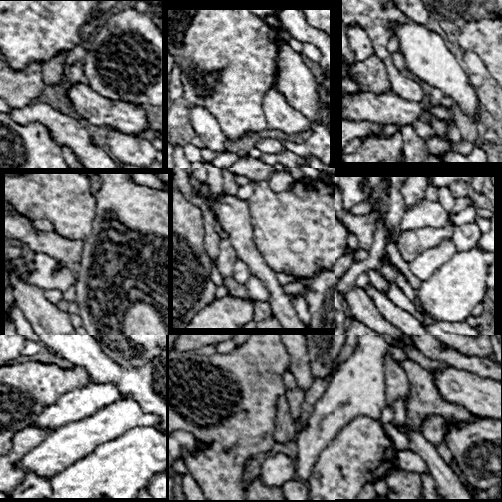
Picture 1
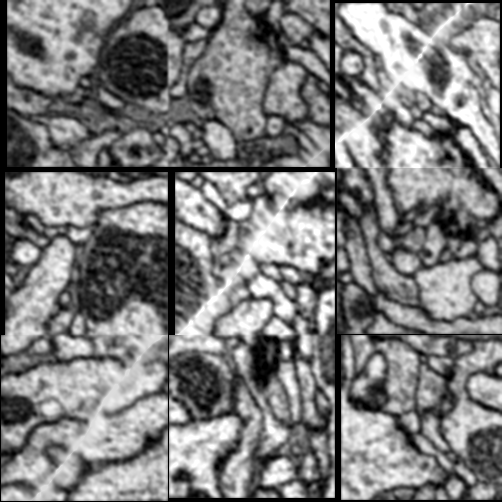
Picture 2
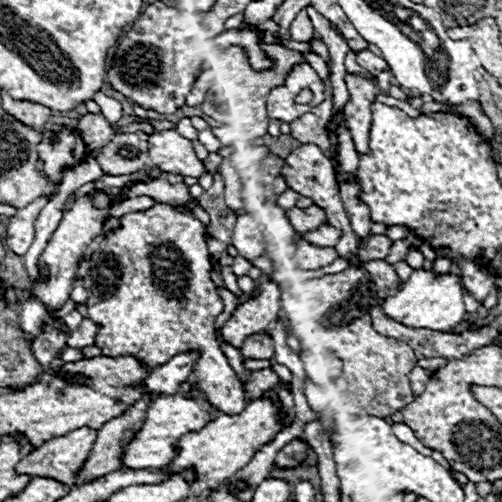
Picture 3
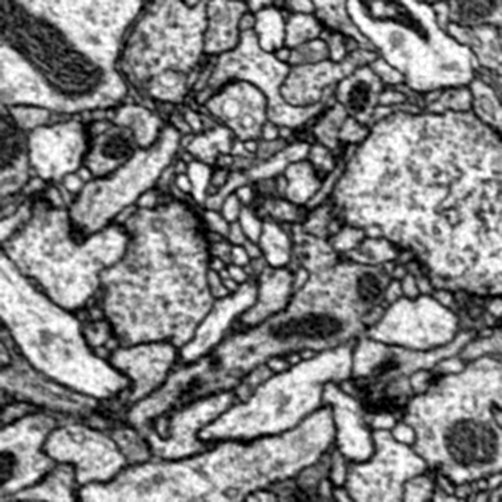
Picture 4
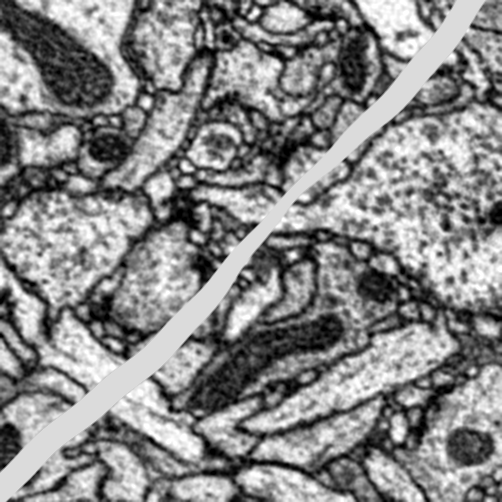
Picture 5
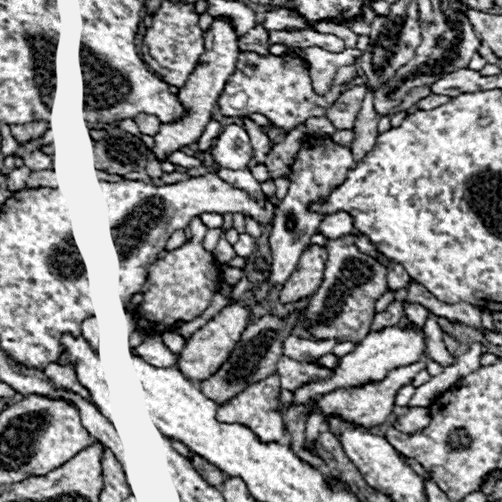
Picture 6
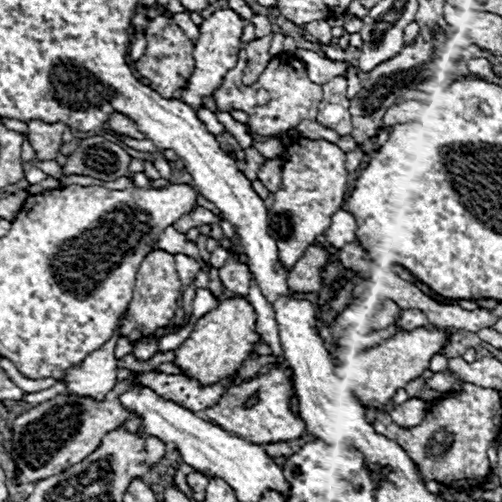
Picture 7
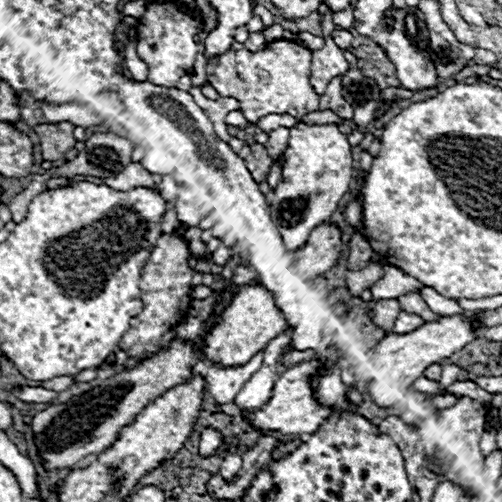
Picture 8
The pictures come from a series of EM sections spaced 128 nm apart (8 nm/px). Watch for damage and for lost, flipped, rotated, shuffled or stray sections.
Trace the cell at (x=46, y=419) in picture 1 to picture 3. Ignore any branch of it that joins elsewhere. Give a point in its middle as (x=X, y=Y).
(x=165, y=380)

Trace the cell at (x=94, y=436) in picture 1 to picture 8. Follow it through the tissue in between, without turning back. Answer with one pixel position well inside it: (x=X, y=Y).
(x=293, y=410)

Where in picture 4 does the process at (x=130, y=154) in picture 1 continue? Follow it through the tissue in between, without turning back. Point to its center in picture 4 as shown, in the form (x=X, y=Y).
(x=113, y=148)

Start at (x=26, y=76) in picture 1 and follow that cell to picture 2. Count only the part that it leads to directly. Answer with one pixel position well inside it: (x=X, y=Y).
(x=28, y=103)

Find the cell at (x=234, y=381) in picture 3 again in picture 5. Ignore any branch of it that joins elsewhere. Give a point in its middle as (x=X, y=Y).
(x=164, y=276)

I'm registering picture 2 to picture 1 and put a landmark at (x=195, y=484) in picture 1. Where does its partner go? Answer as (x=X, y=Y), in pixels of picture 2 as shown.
(x=198, y=478)

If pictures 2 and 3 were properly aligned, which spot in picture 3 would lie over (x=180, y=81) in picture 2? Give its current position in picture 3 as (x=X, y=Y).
(x=191, y=83)

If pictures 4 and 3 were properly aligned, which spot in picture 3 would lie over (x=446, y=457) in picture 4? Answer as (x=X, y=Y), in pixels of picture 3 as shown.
(x=444, y=452)

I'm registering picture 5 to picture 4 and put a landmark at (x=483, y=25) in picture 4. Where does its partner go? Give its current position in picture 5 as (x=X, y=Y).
(x=491, y=33)

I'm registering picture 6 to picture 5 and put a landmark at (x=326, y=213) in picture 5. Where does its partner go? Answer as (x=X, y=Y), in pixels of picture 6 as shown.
(x=328, y=207)

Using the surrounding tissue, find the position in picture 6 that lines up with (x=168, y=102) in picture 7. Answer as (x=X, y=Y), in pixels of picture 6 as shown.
(x=176, y=95)

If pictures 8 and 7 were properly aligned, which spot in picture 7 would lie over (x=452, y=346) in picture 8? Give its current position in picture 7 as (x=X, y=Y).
(x=457, y=344)

